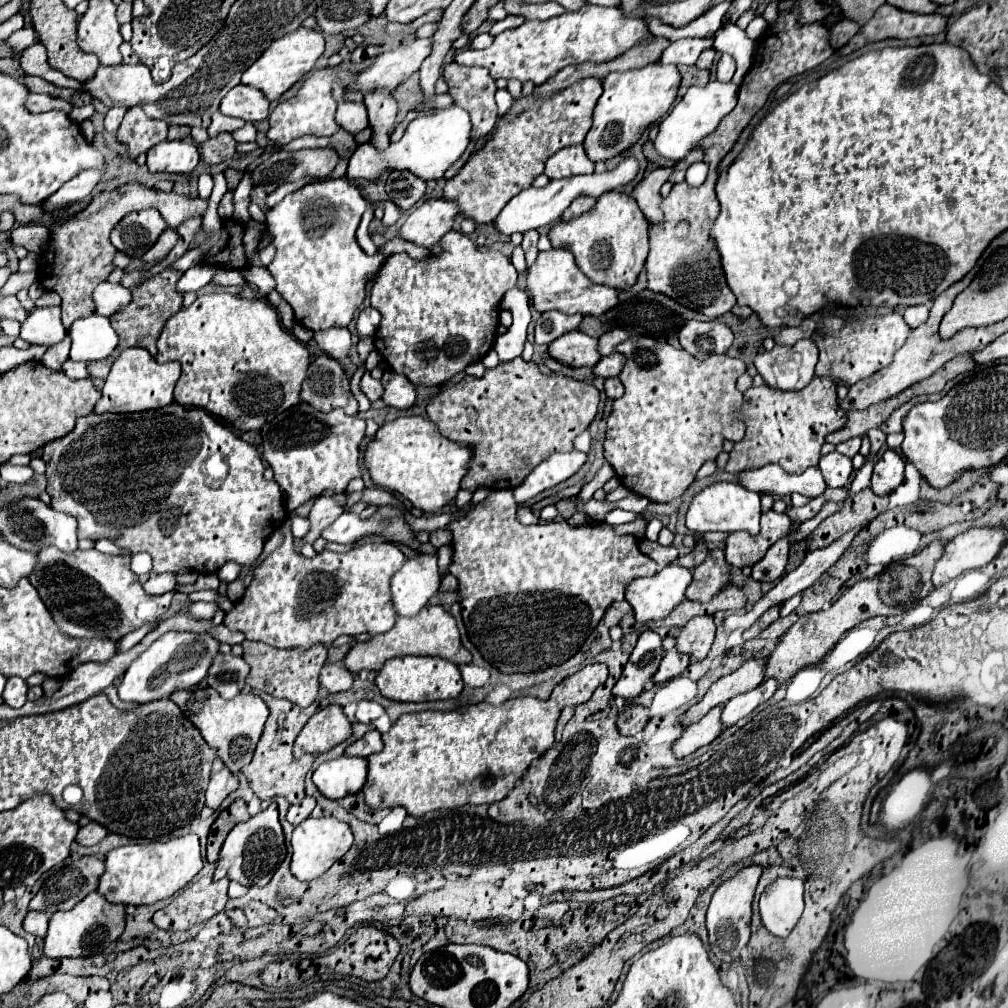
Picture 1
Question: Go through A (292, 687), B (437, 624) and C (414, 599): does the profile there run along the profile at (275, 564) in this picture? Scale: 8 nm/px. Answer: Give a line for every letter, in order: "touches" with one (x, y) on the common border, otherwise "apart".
A: touches (285, 647)
B: touches (388, 629)
C: touches (390, 592)

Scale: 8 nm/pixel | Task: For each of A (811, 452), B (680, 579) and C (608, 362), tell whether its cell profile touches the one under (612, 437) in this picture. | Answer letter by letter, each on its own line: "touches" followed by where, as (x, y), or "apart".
A: touches (740, 419)
B: apart
C: touches (625, 360)

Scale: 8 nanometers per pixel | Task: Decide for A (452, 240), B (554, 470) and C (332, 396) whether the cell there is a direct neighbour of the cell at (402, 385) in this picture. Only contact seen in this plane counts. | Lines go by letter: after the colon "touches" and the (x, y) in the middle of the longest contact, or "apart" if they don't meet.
A: touches (402, 375)
B: apart
C: apart

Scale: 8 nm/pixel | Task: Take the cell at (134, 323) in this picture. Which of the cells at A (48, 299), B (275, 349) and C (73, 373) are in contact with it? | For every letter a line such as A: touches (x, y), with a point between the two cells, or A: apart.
A: apart
B: touches (162, 330)
C: touches (87, 369)

